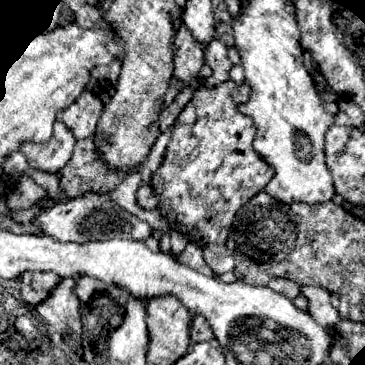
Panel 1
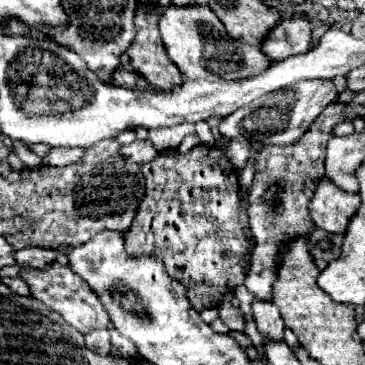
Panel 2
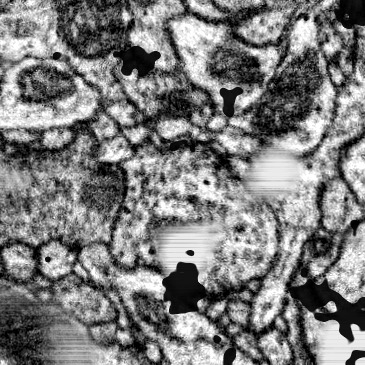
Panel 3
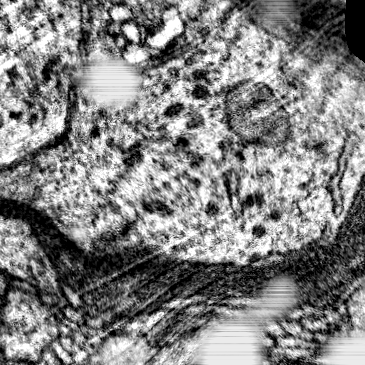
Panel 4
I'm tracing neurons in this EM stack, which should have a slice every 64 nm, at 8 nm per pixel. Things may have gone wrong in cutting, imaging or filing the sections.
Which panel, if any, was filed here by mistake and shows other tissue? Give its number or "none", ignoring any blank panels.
4

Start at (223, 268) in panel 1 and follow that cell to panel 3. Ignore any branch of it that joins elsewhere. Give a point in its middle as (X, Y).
(118, 150)

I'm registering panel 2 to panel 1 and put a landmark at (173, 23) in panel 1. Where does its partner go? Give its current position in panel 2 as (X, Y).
(292, 326)

